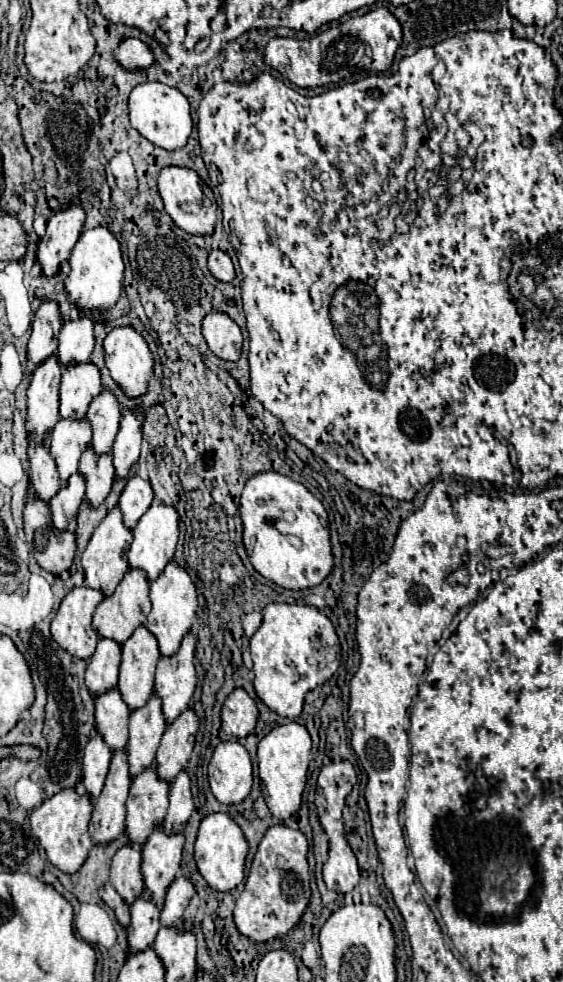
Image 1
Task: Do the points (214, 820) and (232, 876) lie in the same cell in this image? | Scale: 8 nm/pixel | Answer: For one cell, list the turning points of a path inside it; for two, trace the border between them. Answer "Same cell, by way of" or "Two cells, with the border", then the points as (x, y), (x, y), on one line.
Same cell, by way of (225, 847)

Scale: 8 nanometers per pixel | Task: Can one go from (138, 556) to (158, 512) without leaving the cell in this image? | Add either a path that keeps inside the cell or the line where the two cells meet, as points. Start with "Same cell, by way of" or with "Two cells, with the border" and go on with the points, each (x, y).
Same cell, by way of (142, 557)

